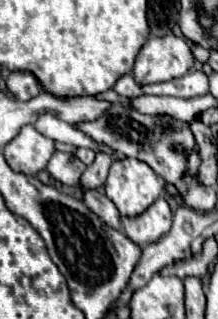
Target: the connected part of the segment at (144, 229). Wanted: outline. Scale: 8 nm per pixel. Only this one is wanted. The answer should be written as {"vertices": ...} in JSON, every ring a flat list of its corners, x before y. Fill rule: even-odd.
{"vertices":[[165,198,153,202,145,212,139,216,121,216,123,232,137,244,145,246,157,242,165,232,169,232,173,222,173,212]]}

